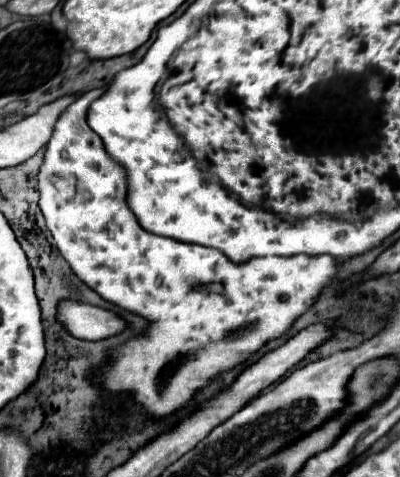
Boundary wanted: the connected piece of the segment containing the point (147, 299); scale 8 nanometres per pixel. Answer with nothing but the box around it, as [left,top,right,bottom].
[39,90,339,418]

